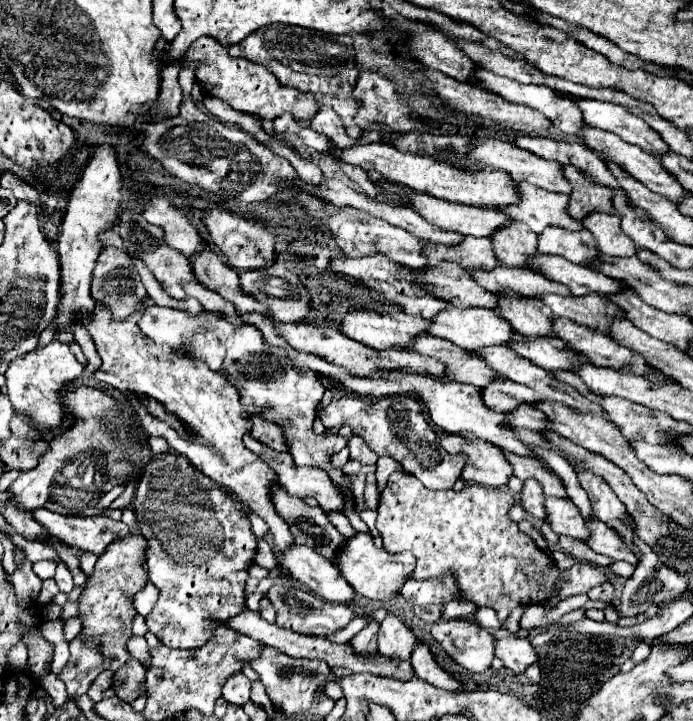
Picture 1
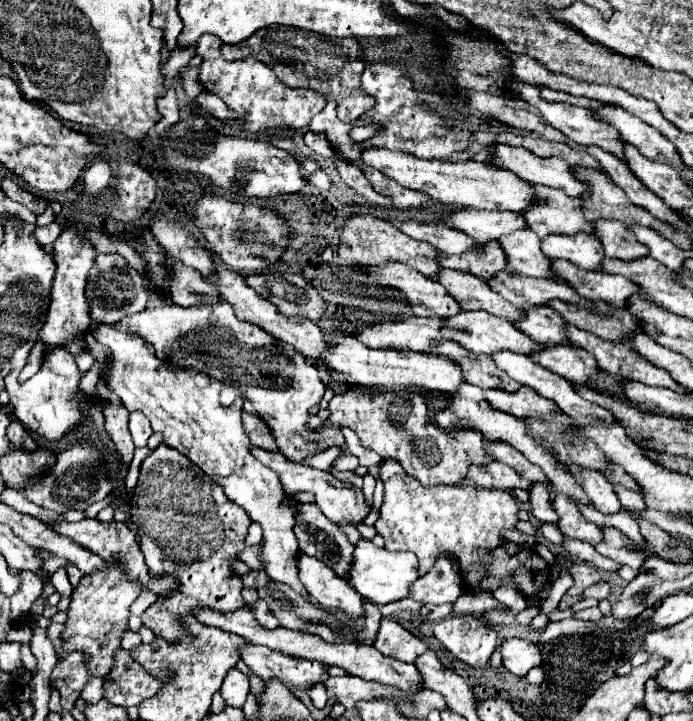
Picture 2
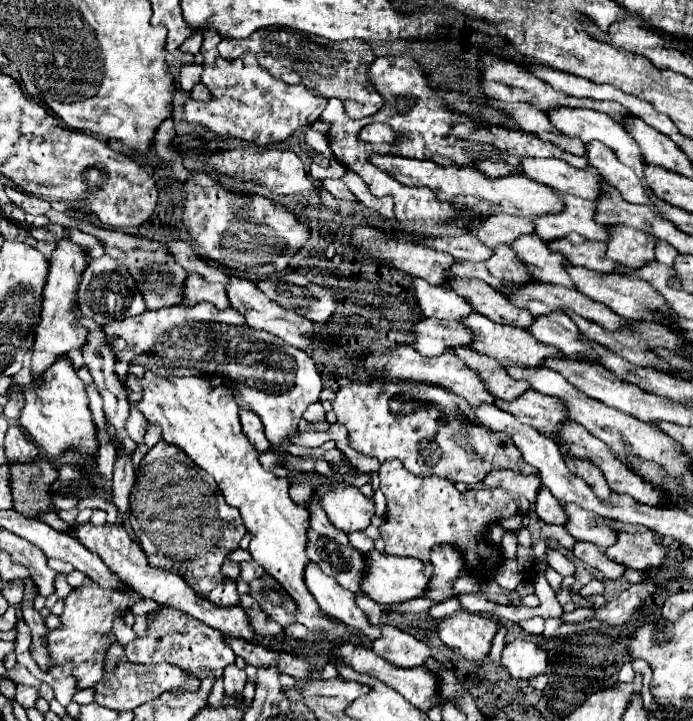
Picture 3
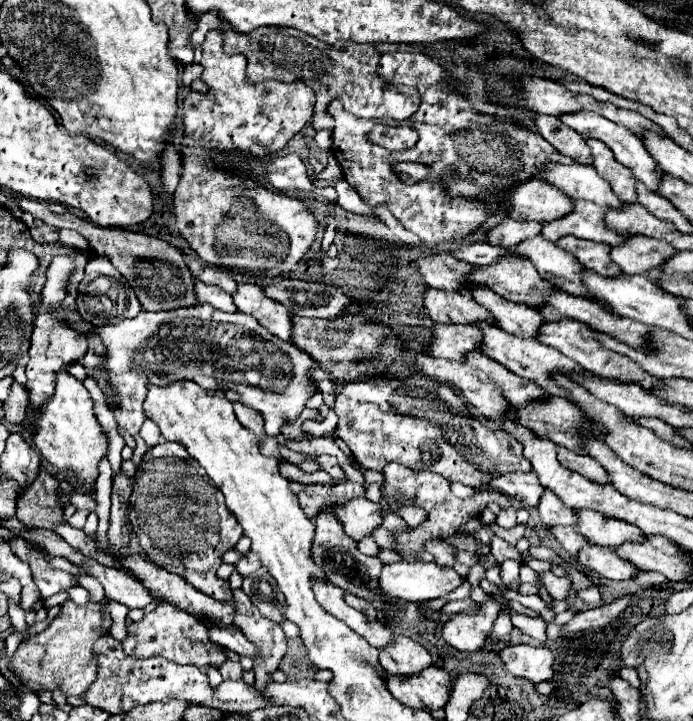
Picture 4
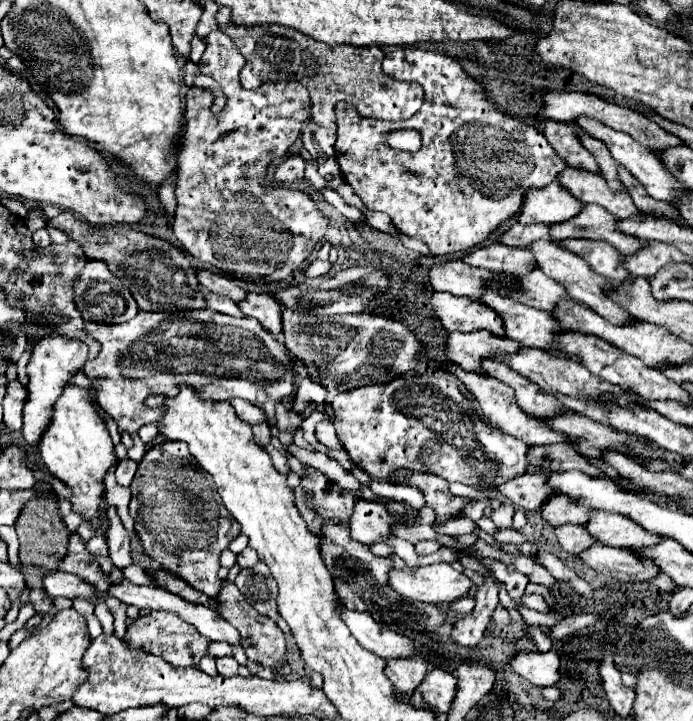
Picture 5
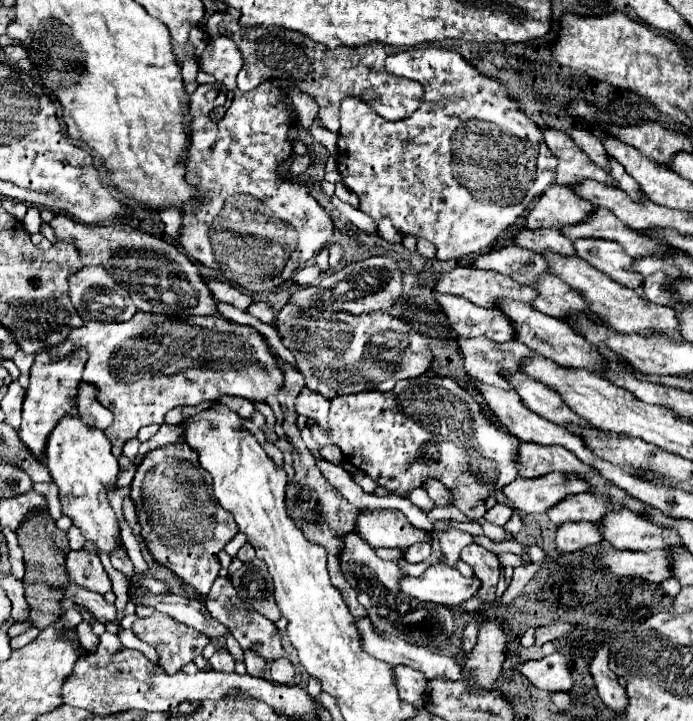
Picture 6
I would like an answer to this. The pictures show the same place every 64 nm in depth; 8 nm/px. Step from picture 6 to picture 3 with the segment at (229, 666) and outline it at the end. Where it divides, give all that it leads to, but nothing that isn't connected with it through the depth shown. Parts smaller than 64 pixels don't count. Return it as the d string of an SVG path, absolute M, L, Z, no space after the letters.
M234 664L228 666L224 670L224 690L226 692L236 692L238 696L242 696L244 686L246 686L246 672L236 668Z

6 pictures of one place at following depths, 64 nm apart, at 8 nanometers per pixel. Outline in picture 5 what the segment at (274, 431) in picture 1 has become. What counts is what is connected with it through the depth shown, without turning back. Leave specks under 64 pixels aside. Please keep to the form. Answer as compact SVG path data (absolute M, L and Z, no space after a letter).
M232 400L230 404L232 404L236 414L240 416L240 420L244 420L246 424L256 426L256 424L260 424L266 420L266 416L264 416L264 412L260 408L256 408L256 406L248 404L244 400Z

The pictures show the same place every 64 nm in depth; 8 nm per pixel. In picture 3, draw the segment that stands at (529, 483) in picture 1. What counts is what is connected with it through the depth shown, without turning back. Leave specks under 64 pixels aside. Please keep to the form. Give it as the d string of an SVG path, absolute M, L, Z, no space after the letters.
M540 488L536 502L534 502L534 512L536 516L546 522L546 524L564 524L566 522L566 514L562 512L560 502L548 492L548 488Z

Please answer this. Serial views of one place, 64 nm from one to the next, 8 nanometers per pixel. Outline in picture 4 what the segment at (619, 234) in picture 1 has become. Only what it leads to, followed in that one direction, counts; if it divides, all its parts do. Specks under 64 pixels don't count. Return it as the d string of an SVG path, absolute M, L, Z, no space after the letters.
M622 234L624 242L612 246L614 262L626 274L644 274L646 270L664 264L664 258L674 256L676 250L664 240L642 234Z

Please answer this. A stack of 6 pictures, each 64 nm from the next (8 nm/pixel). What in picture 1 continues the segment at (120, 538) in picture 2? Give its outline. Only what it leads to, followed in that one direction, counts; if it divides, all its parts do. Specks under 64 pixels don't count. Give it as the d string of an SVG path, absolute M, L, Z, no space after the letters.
M46 508L32 510L32 516L38 520L38 524L44 524L44 528L58 540L62 540L66 546L74 550L84 550L92 554L102 554L106 546L128 534L128 526L124 522L110 520L102 514L98 516L74 516L74 514L54 514Z

